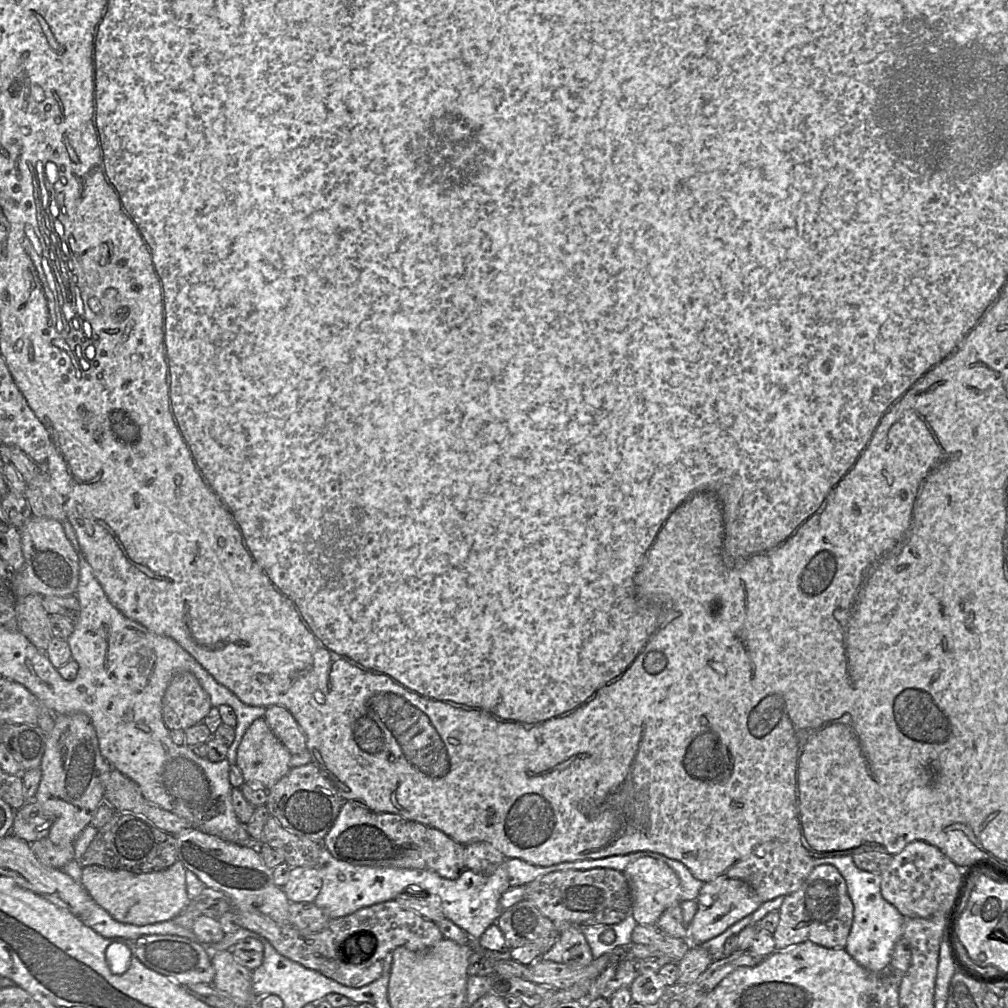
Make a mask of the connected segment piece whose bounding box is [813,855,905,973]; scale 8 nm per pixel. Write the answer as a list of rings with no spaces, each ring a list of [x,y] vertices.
[[[851,855],[815,858],[813,861],[814,866],[833,865],[845,879],[854,907],[853,923],[845,946],[846,951],[868,971],[886,972],[890,968],[894,946],[903,937],[905,917],[882,896],[881,873],[872,873],[858,868]]]

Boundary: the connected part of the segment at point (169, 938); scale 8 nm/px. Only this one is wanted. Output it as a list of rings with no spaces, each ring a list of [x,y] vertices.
[[[146,935],[146,936],[139,937],[136,940],[115,940],[115,941],[126,942],[127,945],[131,949],[132,955],[135,956],[140,962],[142,962],[147,968],[170,978],[171,980],[179,983],[182,986],[188,986],[188,985],[199,984],[199,983],[212,985],[212,982],[213,982],[213,979],[215,976],[215,970],[214,970],[214,967],[211,962],[212,951],[209,949],[209,947],[199,943],[196,940],[191,940],[189,938],[181,937],[181,936],[177,936],[177,935]]]

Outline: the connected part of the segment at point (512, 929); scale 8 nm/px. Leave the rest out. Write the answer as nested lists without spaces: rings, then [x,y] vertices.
[[[526,899],[504,910],[497,924],[504,934],[507,950],[533,943],[543,955],[559,939],[553,922]]]

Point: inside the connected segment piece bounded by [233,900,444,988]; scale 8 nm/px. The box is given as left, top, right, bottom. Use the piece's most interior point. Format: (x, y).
(355, 950)

